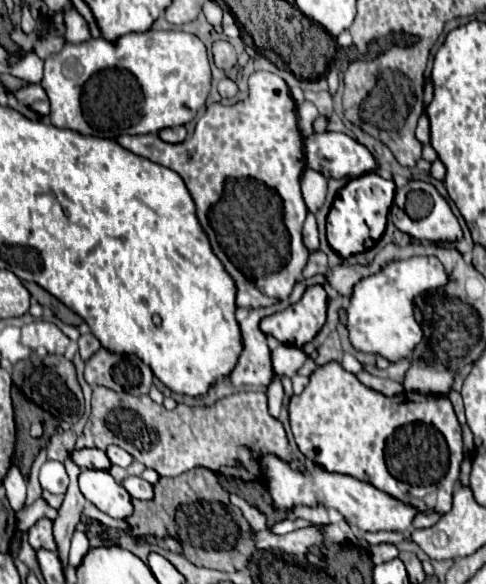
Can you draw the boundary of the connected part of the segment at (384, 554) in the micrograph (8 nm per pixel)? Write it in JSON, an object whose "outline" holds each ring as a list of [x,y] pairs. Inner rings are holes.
{"outline":[[[378,544],[370,549],[375,565],[390,561],[399,556],[399,550],[392,544]]]}

